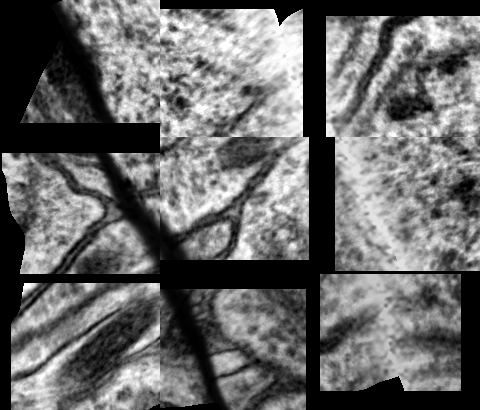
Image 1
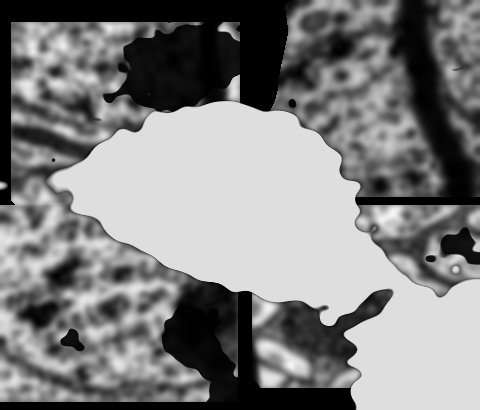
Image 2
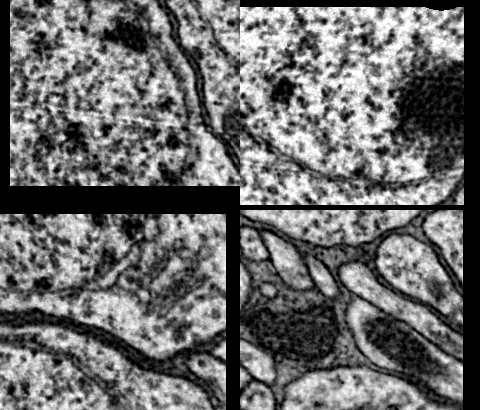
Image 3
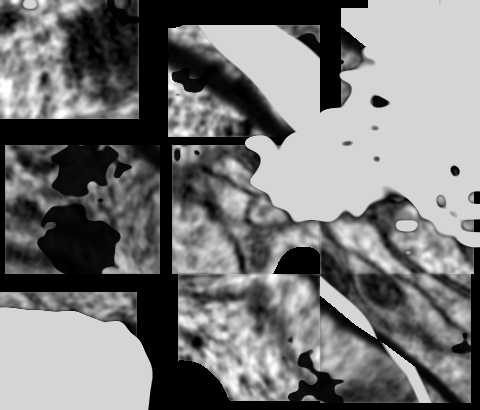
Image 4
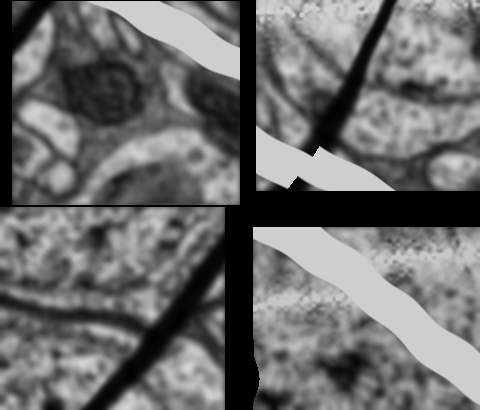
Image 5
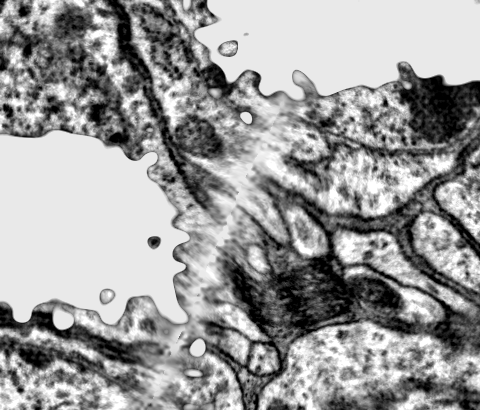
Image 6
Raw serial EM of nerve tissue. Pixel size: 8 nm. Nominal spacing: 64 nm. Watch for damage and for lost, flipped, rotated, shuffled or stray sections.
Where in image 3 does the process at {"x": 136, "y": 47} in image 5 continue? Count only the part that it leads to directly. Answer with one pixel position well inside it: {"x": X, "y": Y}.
{"x": 324, "y": 281}

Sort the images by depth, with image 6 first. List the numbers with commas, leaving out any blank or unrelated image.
6, 4, 2, 3, 1, 5

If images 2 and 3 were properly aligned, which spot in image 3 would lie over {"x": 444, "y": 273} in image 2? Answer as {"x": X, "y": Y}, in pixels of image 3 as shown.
{"x": 398, "y": 283}

